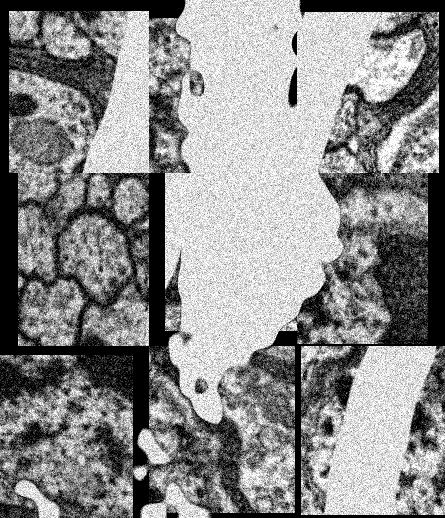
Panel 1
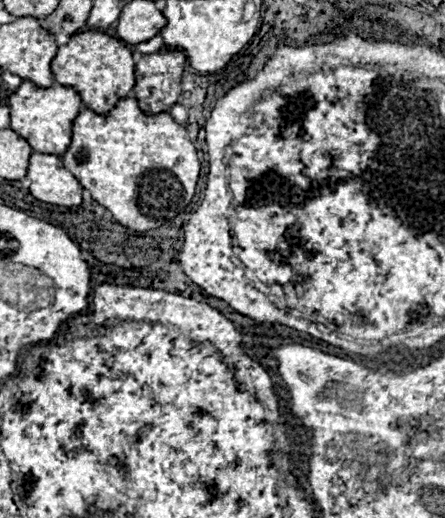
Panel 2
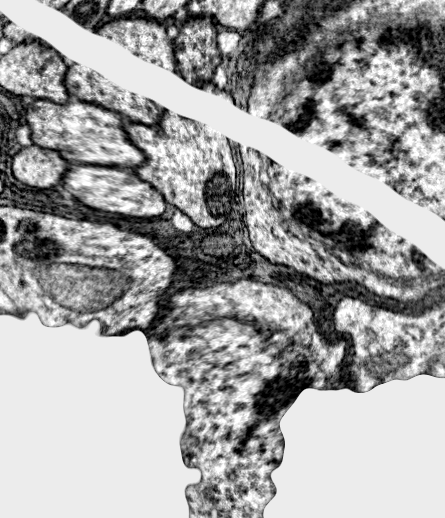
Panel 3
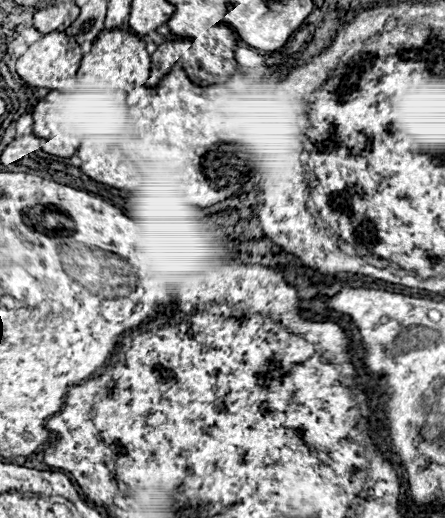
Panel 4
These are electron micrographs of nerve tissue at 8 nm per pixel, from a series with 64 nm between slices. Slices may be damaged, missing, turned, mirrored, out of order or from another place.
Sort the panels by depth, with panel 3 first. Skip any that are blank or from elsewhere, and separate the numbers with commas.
3, 4, 2, 1

